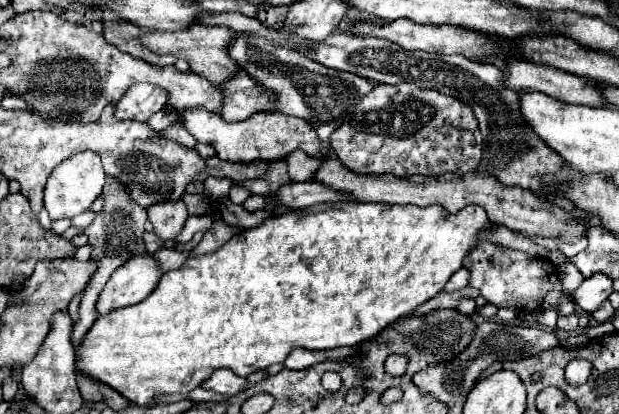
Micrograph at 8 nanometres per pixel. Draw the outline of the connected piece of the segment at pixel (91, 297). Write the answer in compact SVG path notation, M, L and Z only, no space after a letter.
M109 177L105 187L103 187L103 209L95 215L93 223L85 229L85 235L89 237L89 245L91 245L91 261L97 263L97 271L93 273L85 293L83 293L83 299L81 299L81 305L79 305L79 319L75 323L75 331L73 331L73 347L81 347L87 331L91 329L91 325L95 323L97 319L97 311L95 311L95 301L99 297L99 293L103 291L105 283L109 281L111 273L115 269L119 269L121 265L125 265L131 257L137 257L137 255L149 255L149 251L145 249L145 241L143 241L143 235L147 231L147 223L149 223L149 217L147 217L147 211L145 207L137 205L133 199L131 199L131 193L129 189L119 183L117 179Z

